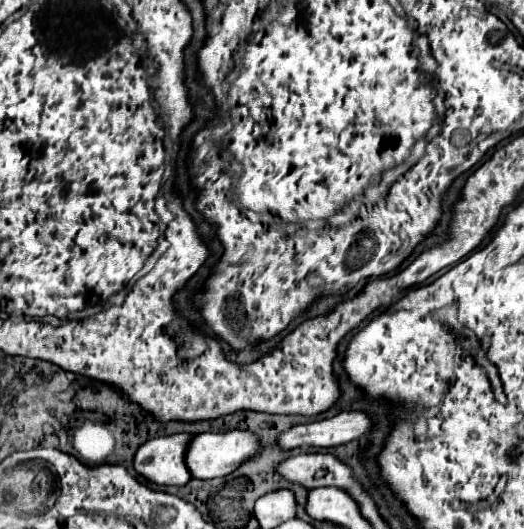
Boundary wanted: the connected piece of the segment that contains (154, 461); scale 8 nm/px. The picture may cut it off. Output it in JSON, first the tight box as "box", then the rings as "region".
{"box":[133,433,191,485],"region":[[[175,433],[143,443],[133,463],[137,473],[157,485],[185,485],[191,479],[185,463],[191,439],[191,433]]]}

